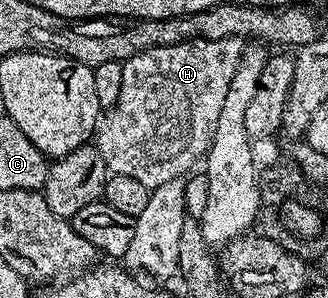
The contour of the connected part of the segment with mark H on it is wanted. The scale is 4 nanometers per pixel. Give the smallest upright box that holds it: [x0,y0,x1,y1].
[95,38,243,188]

